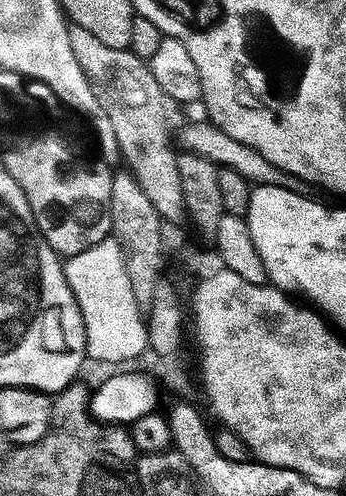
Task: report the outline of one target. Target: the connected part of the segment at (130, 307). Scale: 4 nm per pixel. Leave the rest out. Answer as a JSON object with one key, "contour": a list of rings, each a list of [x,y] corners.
{"contour":[[[109,238],[93,250],[85,250],[85,254],[77,254],[66,261],[67,281],[77,298],[77,306],[81,306],[81,314],[85,318],[85,334],[87,335],[87,355],[99,364],[127,364],[138,356],[148,355],[147,322],[145,313],[137,306],[137,298],[133,298],[133,286],[129,283],[129,270],[125,266],[125,254],[118,240]]]}

